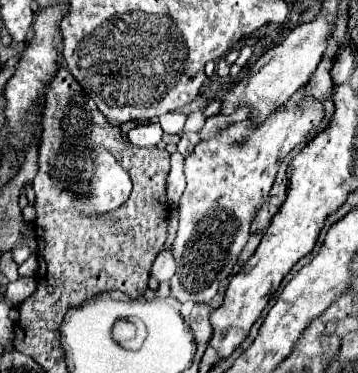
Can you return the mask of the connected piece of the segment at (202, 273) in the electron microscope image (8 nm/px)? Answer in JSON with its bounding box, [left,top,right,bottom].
[171,99,323,303]

